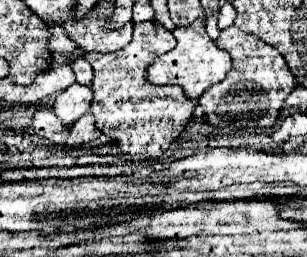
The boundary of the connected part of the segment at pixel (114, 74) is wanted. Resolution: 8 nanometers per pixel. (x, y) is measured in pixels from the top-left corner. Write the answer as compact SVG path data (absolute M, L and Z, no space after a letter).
M146 21L146 23L134 25L134 37L124 49L120 49L116 53L92 51L88 55L88 61L94 69L94 81L92 81L94 99L92 99L90 113L96 117L96 127L102 133L106 133L110 139L114 139L124 153L138 155L142 161L162 159L164 153L170 149L170 143L184 131L184 127L190 121L192 111L194 111L194 103L182 93L180 87L156 87L156 85L150 85L146 81L148 65L156 57L168 53L172 47L176 47L176 39L174 39L172 31L164 29L162 25L156 25L156 21Z

